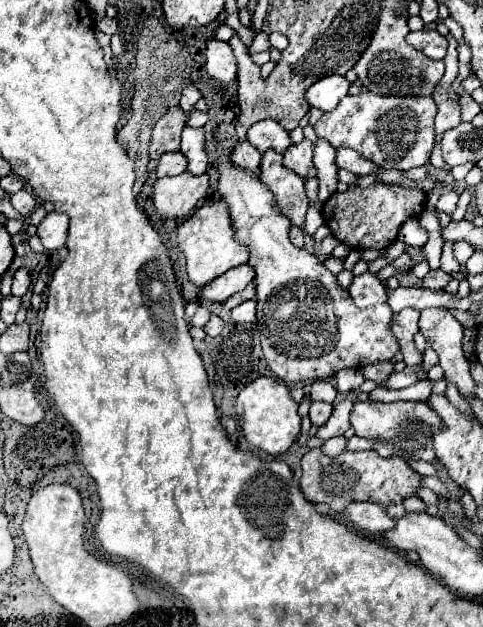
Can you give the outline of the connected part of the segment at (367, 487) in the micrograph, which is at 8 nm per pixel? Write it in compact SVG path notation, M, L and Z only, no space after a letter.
M321 448L307 450L307 454L301 460L303 476L301 476L301 488L303 496L317 504L325 502L333 510L341 512L349 502L377 502L377 504L389 504L389 502L401 502L403 498L415 494L419 488L421 476L407 466L407 462L399 456L393 458L381 458L373 450L365 452L343 452L337 458L321 456Z

